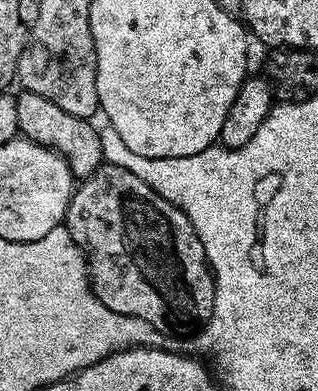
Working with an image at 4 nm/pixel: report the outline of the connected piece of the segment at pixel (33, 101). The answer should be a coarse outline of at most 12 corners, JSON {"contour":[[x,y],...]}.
{"contour":[[21,91],[20,136],[57,152],[73,177],[104,160],[99,131]]}

